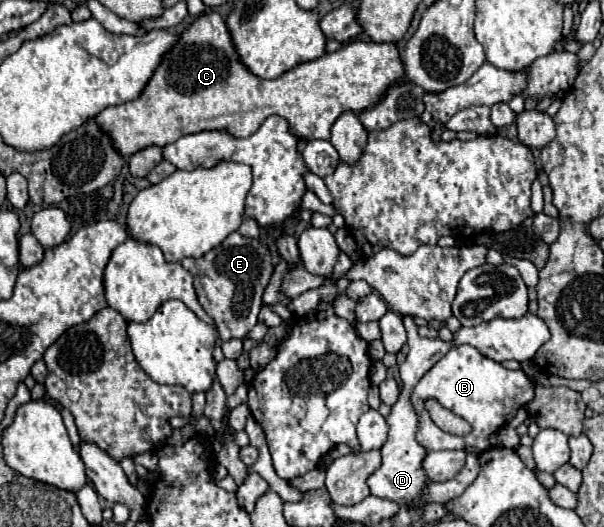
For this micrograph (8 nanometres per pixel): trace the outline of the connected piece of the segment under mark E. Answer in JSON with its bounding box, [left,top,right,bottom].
[182,232,272,338]

